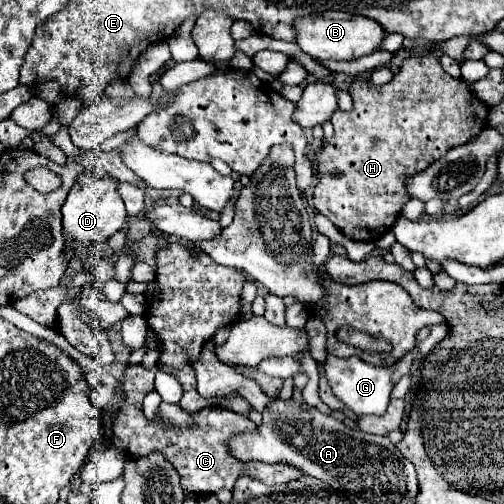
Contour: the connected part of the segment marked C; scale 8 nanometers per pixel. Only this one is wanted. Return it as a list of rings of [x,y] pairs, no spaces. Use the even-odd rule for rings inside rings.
[[[158,364],[154,368],[144,366],[130,366],[124,372],[122,384],[126,390],[126,402],[122,410],[118,412],[114,426],[112,426],[112,444],[124,452],[126,456],[144,456],[152,452],[164,454],[168,462],[176,468],[180,474],[180,486],[184,494],[214,494],[220,488],[234,488],[236,478],[240,476],[252,476],[266,484],[286,484],[290,480],[296,480],[302,476],[300,470],[286,466],[286,464],[260,464],[260,462],[238,462],[234,460],[228,450],[226,442],[230,436],[246,430],[254,430],[254,422],[250,422],[246,416],[236,414],[232,410],[220,408],[220,406],[208,406],[200,410],[198,416],[188,416],[188,412],[182,412],[178,404],[160,404],[160,418],[156,422],[148,422],[142,412],[142,402],[148,392],[154,390],[154,374],[158,372]]]

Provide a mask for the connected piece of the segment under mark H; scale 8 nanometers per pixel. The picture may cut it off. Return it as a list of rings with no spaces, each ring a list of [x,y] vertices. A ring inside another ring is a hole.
[[[418,54],[418,56],[410,56],[402,62],[398,74],[394,74],[392,82],[390,84],[382,84],[382,86],[374,86],[370,80],[362,80],[362,78],[356,78],[350,88],[348,88],[350,96],[352,96],[352,102],[354,102],[354,108],[350,112],[344,112],[344,110],[336,110],[332,114],[332,124],[334,124],[334,136],[332,140],[324,142],[318,152],[316,152],[316,176],[318,176],[318,184],[314,186],[314,206],[320,214],[324,214],[326,218],[330,218],[330,222],[350,240],[380,240],[390,228],[392,228],[392,222],[396,222],[402,206],[410,200],[408,198],[408,192],[406,192],[406,178],[412,176],[412,174],[418,174],[420,170],[428,168],[432,162],[440,160],[450,148],[456,148],[464,142],[468,142],[474,136],[480,134],[480,130],[486,126],[486,118],[488,118],[488,110],[486,106],[468,90],[466,82],[464,80],[456,80],[452,76],[448,76],[442,66],[440,66],[440,60],[436,54]]]

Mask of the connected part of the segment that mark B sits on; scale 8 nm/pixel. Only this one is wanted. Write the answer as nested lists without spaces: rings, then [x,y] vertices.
[[[339,10],[312,12],[308,16],[300,16],[294,22],[294,30],[296,30],[296,44],[314,60],[356,60],[378,50],[386,36],[386,32],[378,22]]]

